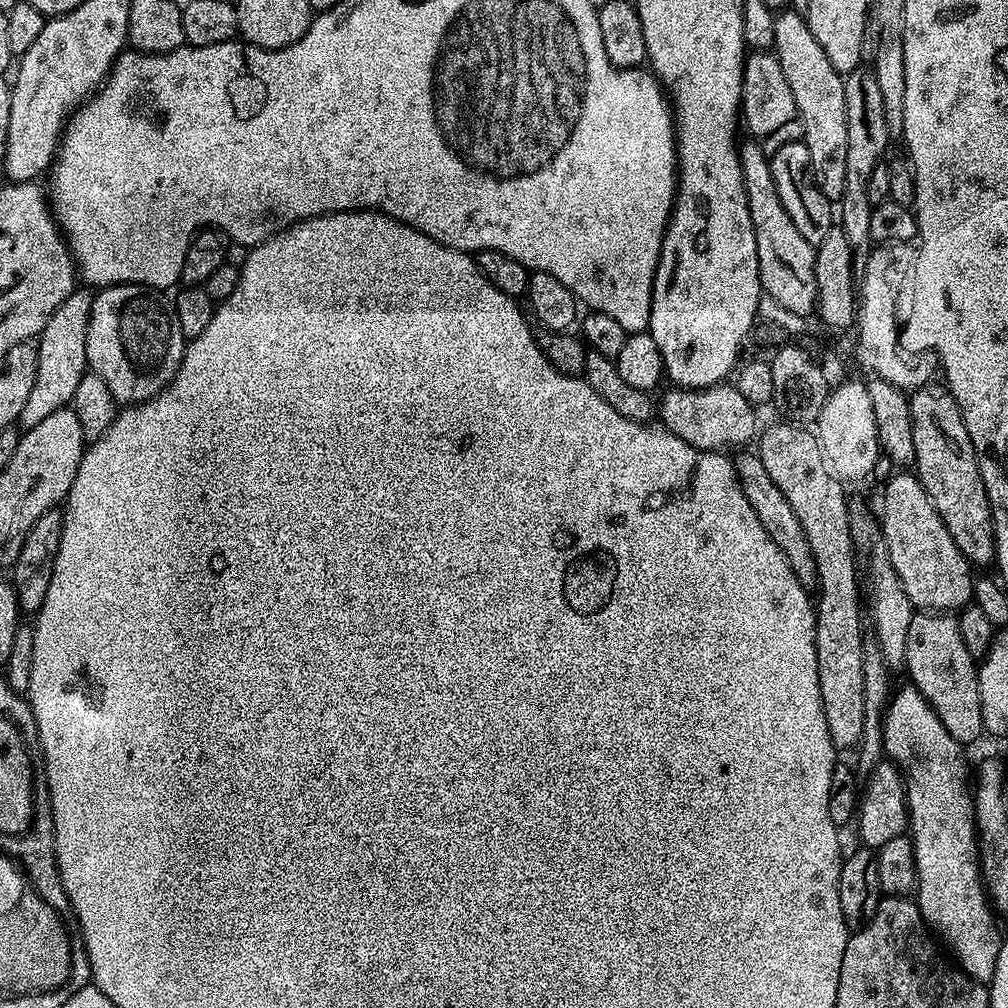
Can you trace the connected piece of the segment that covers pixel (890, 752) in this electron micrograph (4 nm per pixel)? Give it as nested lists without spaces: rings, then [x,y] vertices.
[[[905,686],[891,693],[888,708],[884,711],[884,751],[887,759],[899,768],[900,775],[904,778],[904,794],[908,798],[908,826],[916,863],[914,899],[920,907],[922,918],[942,944],[944,939],[945,946],[952,951],[951,959],[966,975],[981,982],[991,982],[994,966],[998,966],[1002,933],[992,917],[994,908],[980,878],[980,857],[976,847],[976,806],[974,792],[970,787],[970,768],[968,772],[968,760],[964,757],[965,745],[950,738],[946,726],[942,726],[942,718],[934,714],[918,689]]]

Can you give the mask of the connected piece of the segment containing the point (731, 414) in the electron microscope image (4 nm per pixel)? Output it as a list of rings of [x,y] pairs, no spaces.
[[[728,382],[708,388],[669,387],[658,400],[657,413],[661,425],[688,445],[704,451],[717,451],[724,446],[738,448],[757,435],[755,409],[739,390]]]

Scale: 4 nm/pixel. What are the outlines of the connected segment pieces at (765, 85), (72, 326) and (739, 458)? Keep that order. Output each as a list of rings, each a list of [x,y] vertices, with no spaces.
[[[752,50],[745,55],[740,111],[743,127],[745,124],[752,135],[749,136],[751,143],[764,152],[771,154],[790,142],[803,141],[804,127],[798,114],[798,102],[794,102],[794,94],[786,82],[786,74],[782,74],[775,51]]]
[[[77,287],[76,291],[65,298],[62,306],[58,306],[58,310],[50,314],[50,322],[46,322],[46,326],[40,331],[36,344],[38,372],[34,374],[34,386],[26,398],[26,406],[22,406],[22,414],[18,421],[21,429],[38,426],[38,422],[54,414],[54,410],[62,410],[71,405],[74,390],[78,390],[78,382],[82,382],[88,368],[86,330],[90,320],[92,297],[93,293],[87,287]]]
[[[737,451],[734,456],[734,467],[736,470],[736,483],[739,484],[742,494],[746,494],[746,502],[758,514],[758,522],[770,534],[774,546],[784,552],[786,562],[790,562],[790,570],[794,570],[794,578],[803,588],[812,590],[816,587],[816,567],[814,566],[814,554],[810,551],[810,542],[806,542],[806,530],[802,530],[802,522],[798,522],[798,514],[794,514],[790,502],[786,502],[786,494],[778,490],[778,485],[774,483],[774,478],[766,471],[766,466],[762,466],[762,458],[755,451]]]

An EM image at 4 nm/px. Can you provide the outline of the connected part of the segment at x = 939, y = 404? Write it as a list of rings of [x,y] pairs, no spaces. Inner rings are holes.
[[[926,384],[910,396],[916,451],[914,472],[928,491],[928,497],[938,510],[946,530],[950,530],[950,538],[954,538],[969,565],[991,565],[996,559],[996,535],[992,529],[992,511],[980,477],[974,442],[970,442],[958,402],[947,387],[940,385],[939,388],[938,384]]]

